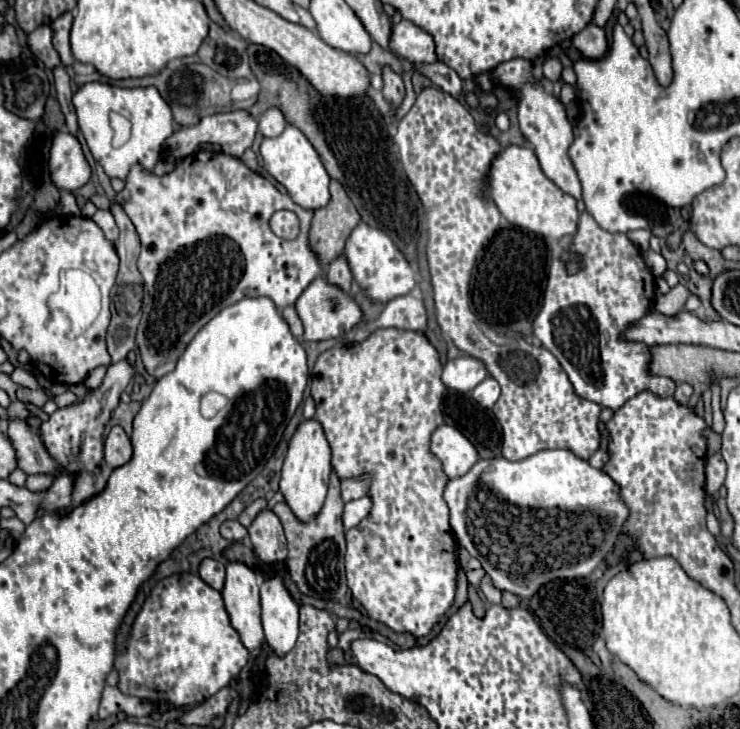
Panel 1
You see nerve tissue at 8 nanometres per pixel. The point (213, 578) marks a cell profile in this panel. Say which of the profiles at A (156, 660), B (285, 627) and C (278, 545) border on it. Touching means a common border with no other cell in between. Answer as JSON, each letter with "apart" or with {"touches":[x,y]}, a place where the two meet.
{"A":{"touches":[208,584]},"B":"apart","C":"apart"}

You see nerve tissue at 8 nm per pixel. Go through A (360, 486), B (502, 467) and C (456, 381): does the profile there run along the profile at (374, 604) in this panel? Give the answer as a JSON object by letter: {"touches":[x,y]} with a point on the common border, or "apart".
{"A":{"touches":[358,476]},"B":{"touches":[448,509]},"C":{"touches":[442,380]}}

